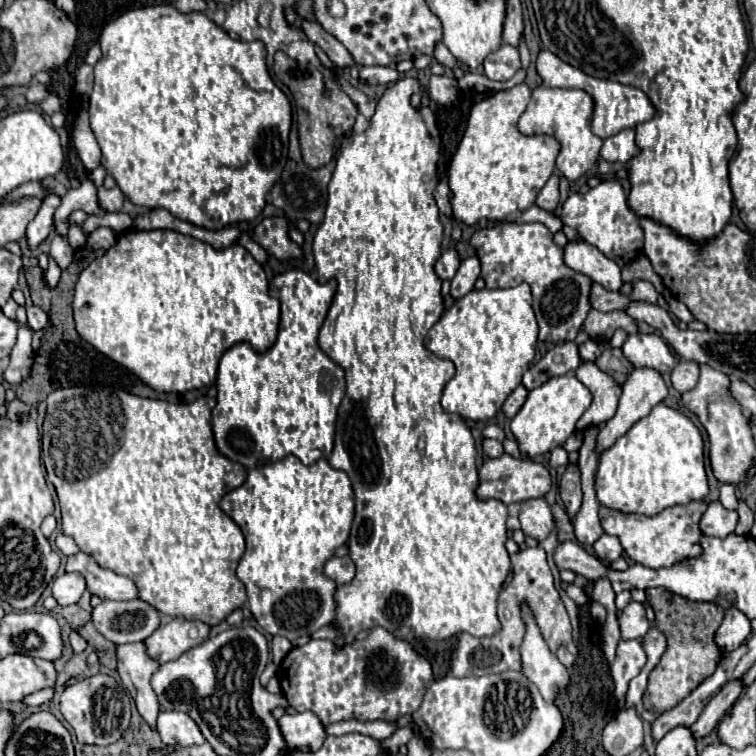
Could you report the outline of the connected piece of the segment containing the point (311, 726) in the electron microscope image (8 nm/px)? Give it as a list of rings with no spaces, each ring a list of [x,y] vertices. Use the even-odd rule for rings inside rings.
[[[310,710],[302,714],[286,714],[278,722],[284,740],[292,750],[320,750],[328,736],[322,720]]]

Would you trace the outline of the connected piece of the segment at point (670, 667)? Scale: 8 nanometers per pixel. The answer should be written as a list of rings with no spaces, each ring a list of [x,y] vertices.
[[[648,588],[646,596],[656,612],[658,628],[668,638],[668,648],[658,666],[650,672],[648,688],[644,692],[644,708],[662,714],[676,706],[676,702],[682,702],[704,678],[712,676],[712,670],[716,670],[722,652],[714,642],[714,632],[724,618],[724,610],[714,602],[692,602],[664,588]]]

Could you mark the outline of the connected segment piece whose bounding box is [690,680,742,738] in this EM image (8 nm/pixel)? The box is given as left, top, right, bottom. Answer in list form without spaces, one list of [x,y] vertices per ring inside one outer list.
[[[740,680],[728,682],[728,684],[722,688],[722,692],[718,692],[718,694],[706,704],[706,708],[704,708],[702,714],[700,714],[700,718],[690,726],[692,736],[694,736],[694,738],[704,738],[704,736],[708,736],[708,734],[718,726],[718,722],[722,720],[722,716],[734,706],[734,702],[738,700],[740,692],[742,692]]]

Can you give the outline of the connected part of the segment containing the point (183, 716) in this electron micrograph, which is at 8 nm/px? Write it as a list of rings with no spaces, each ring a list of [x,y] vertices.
[[[162,710],[158,714],[156,728],[158,728],[162,742],[172,742],[178,746],[194,746],[194,744],[206,742],[198,724],[186,712]]]

